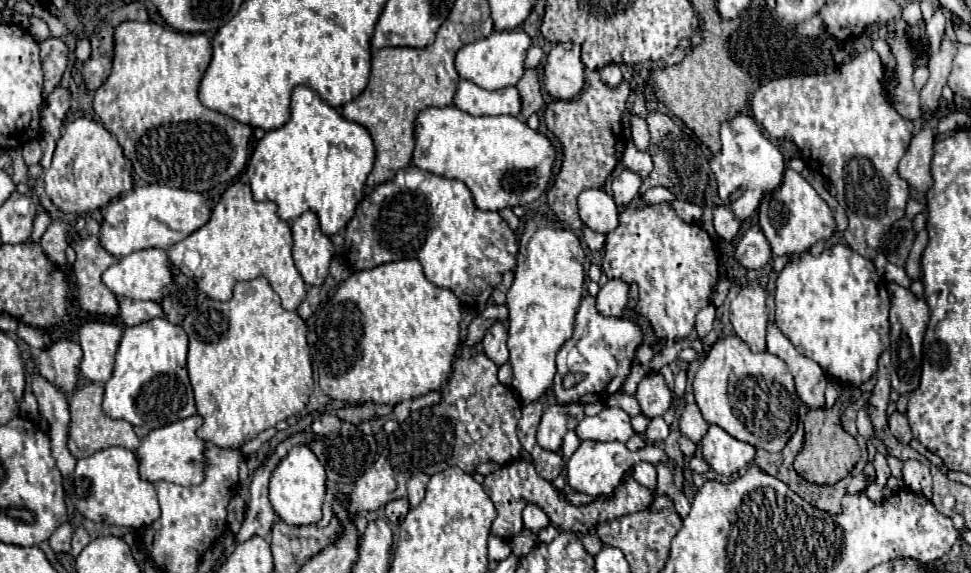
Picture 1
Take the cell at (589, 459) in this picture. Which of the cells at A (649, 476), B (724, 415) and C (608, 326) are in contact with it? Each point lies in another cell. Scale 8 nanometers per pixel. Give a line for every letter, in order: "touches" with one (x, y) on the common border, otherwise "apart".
A: touches (644, 461)
B: apart
C: apart

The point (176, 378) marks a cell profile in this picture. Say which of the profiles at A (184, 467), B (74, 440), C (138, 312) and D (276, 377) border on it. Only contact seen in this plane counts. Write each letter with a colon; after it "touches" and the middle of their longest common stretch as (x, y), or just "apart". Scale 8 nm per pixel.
A: touches (173, 422)
B: touches (107, 414)
C: touches (145, 321)
D: touches (186, 368)

